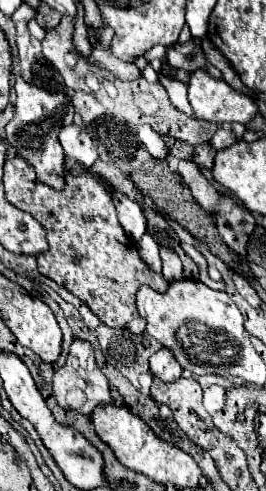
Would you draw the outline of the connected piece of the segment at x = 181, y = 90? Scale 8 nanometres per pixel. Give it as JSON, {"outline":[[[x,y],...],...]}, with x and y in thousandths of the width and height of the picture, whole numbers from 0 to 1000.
{"outline":[[[598,147],[594,153],[598,165],[620,177],[650,214],[673,226],[729,240],[733,236],[722,228],[722,218],[707,208],[703,173],[669,163],[624,157],[605,151],[605,147]]]}

